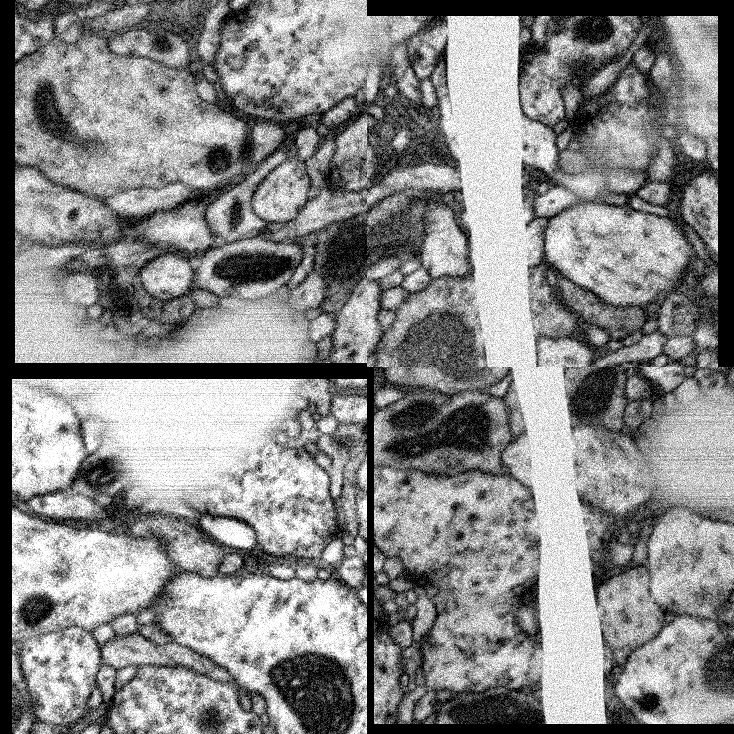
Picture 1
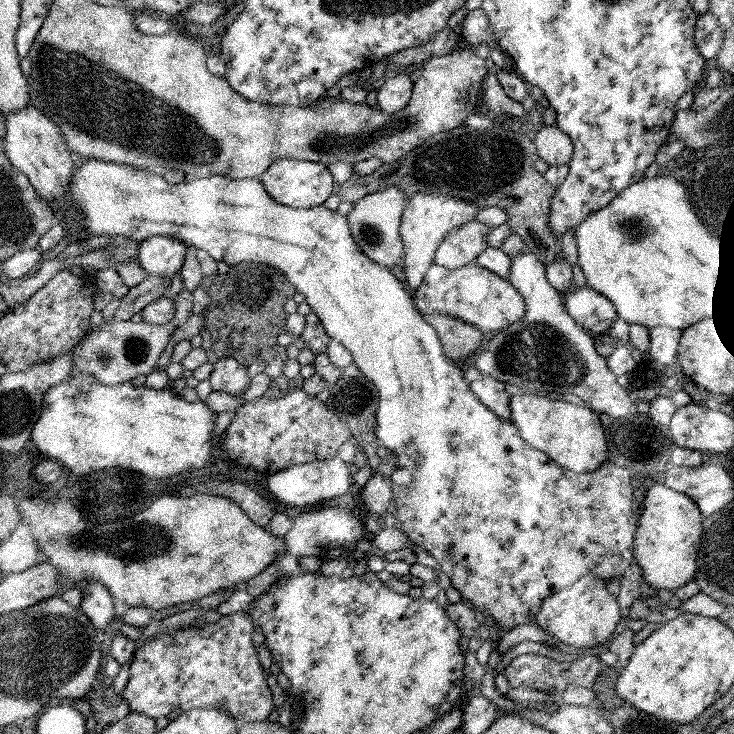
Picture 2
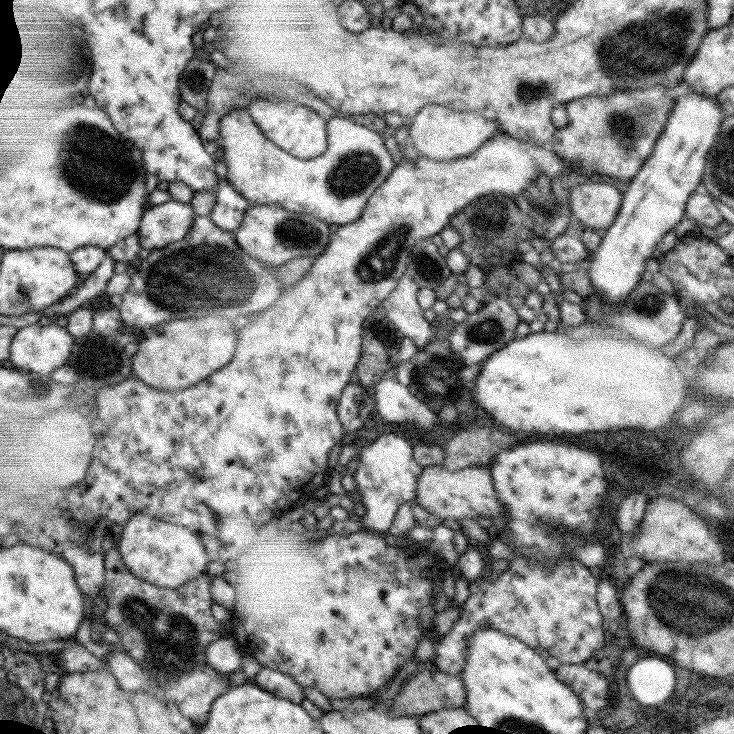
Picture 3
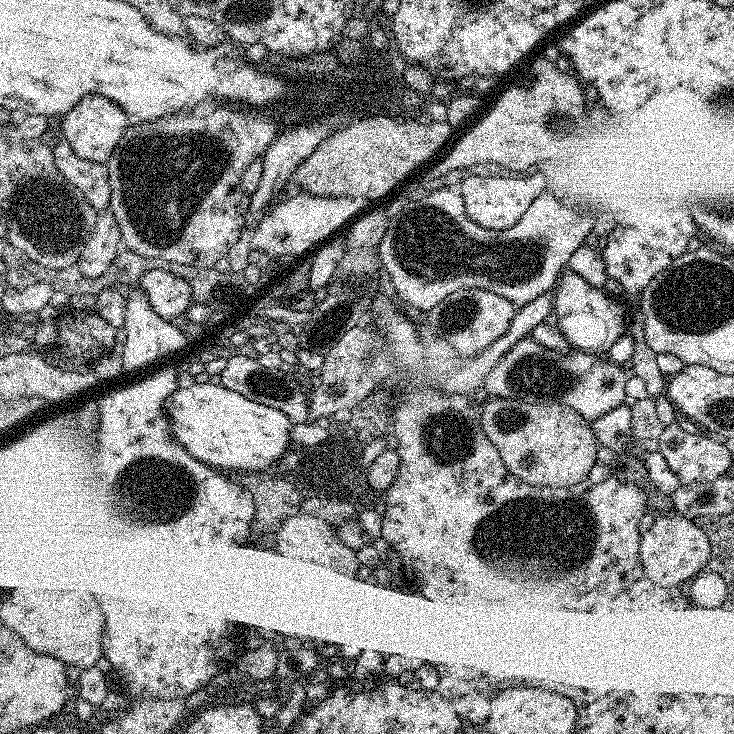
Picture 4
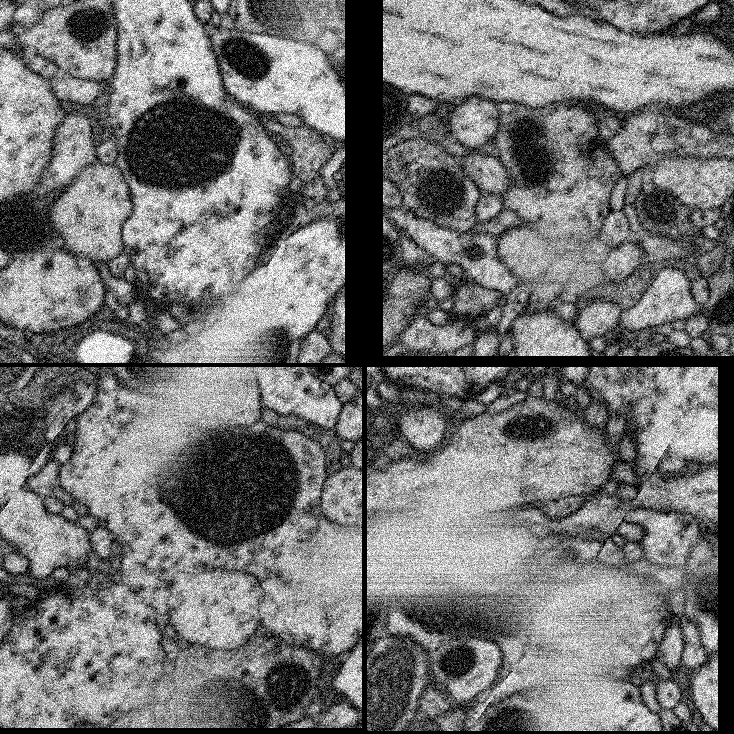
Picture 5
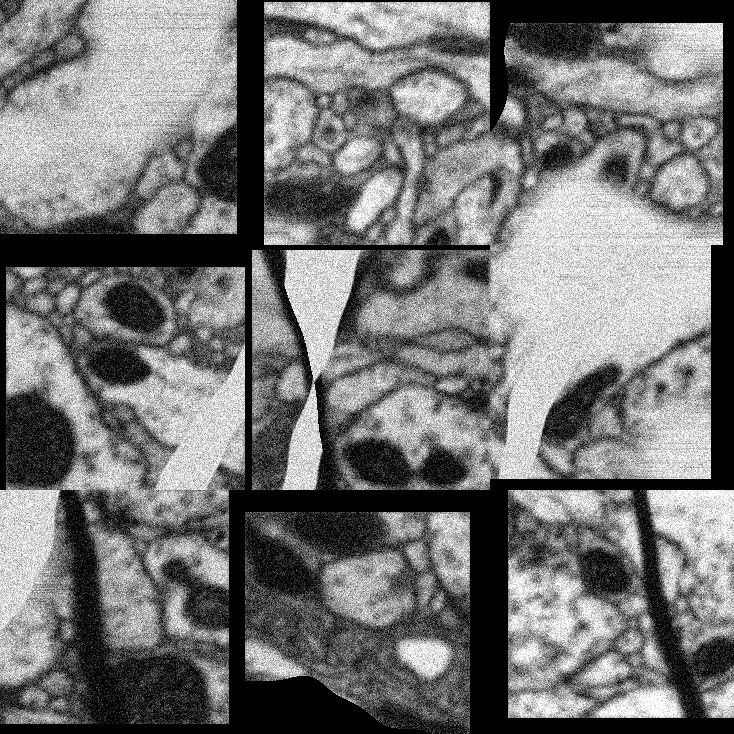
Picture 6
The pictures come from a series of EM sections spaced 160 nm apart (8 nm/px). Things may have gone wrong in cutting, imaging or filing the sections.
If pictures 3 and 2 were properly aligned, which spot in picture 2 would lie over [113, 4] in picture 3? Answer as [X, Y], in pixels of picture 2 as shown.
[645, 78]

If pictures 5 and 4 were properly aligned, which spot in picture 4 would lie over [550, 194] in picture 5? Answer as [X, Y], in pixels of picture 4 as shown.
[177, 235]

